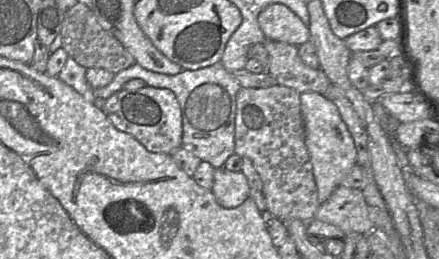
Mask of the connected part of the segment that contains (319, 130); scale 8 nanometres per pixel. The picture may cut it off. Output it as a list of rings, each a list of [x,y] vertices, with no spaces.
[[[300,93],[300,105],[305,129],[305,146],[312,165],[320,206],[321,203],[328,200],[332,192],[356,164],[356,149],[338,108],[323,94]]]

